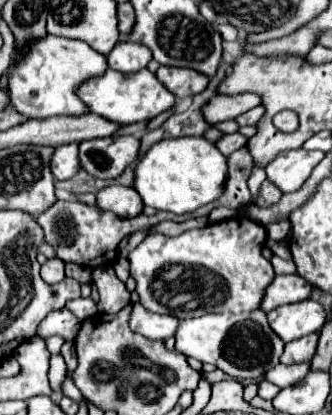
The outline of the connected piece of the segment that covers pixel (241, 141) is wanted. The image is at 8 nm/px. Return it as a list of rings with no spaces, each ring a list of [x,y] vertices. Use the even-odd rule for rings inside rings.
[[[236,132],[236,134],[226,134],[220,142],[216,142],[216,146],[224,156],[230,156],[234,150],[246,146],[246,142],[248,142],[248,138],[242,136],[240,132]]]

